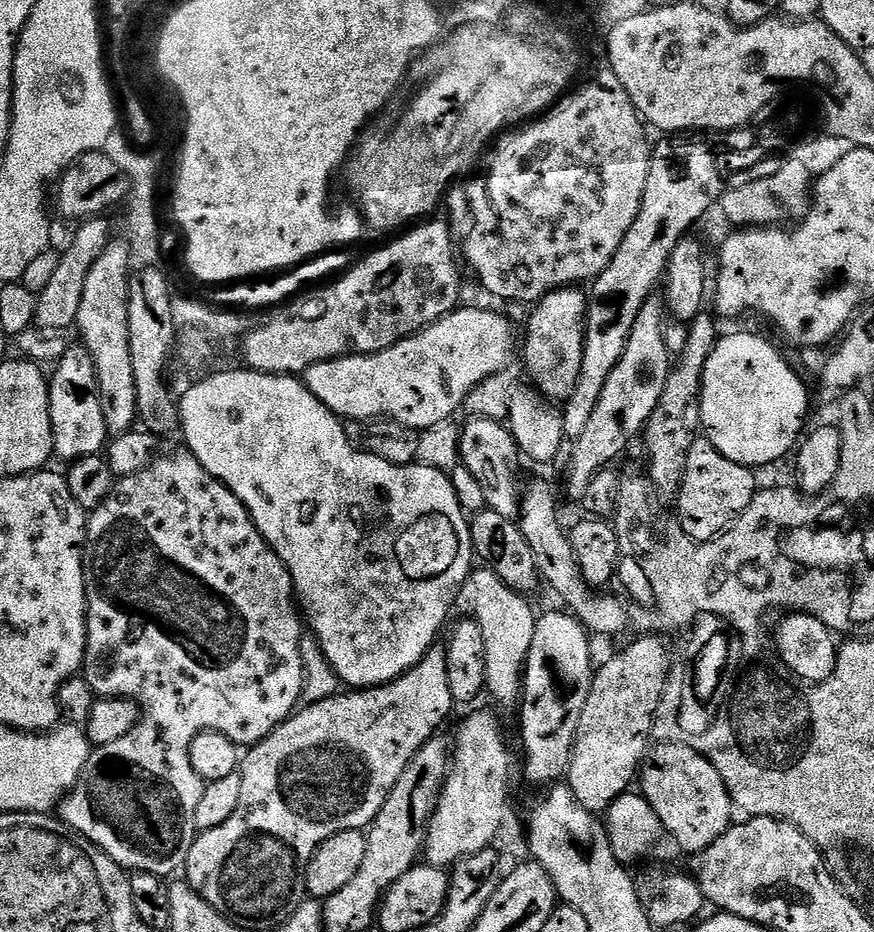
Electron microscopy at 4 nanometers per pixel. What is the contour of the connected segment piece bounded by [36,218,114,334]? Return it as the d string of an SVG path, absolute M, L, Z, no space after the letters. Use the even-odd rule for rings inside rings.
M93 218L83 221L79 225L76 237L68 249L60 252L58 270L50 286L42 290L36 297L36 324L44 327L49 334L60 334L63 328L71 329L78 318L78 306L82 302L82 290L86 286L86 274L90 274L90 266L94 266L96 259L104 253L114 232L104 218Z

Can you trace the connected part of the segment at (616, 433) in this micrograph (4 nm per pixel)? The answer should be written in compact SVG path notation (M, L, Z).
M653 294L644 303L642 310L638 310L638 319L634 321L634 330L630 330L630 338L626 342L626 354L622 354L618 366L610 374L586 430L575 441L574 448L576 450L572 454L572 469L568 472L568 496L570 499L576 500L576 502L583 501L586 486L590 486L594 474L605 471L611 465L608 463L618 459L631 446L632 439L635 436L637 439L643 433L645 426L648 425L648 419L654 414L674 367L674 356L668 352L664 337L665 325L666 304L659 295Z

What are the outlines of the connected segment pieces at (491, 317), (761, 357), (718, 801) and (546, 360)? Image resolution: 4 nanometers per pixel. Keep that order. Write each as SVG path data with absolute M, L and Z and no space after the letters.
M457 307L437 324L423 328L414 336L400 340L381 352L369 356L341 356L339 360L327 360L310 366L303 373L304 385L332 411L334 416L348 420L388 421L402 427L417 430L439 428L457 411L463 409L465 398L484 380L499 377L503 368L518 352L518 334L504 316L487 312L484 308Z
M736 332L733 336L721 335L716 349L704 367L704 389L700 395L700 422L703 435L730 462L759 469L759 464L772 464L797 447L805 431L804 419L808 416L808 388L800 376L780 357L780 352L768 340L752 332Z
M663 742L651 749L650 755L643 761L642 771L638 776L638 788L650 802L654 814L658 814L661 829L672 835L672 840L687 854L695 854L706 850L706 846L714 846L722 834L734 823L734 805L718 770L712 765L708 757L692 748L687 748L679 742Z
M579 287L560 288L557 292L551 292L549 296L543 296L536 301L532 312L528 316L528 334L522 338L522 356L524 352L524 364L528 367L528 376L531 383L543 396L553 402L566 402L578 390L580 375L582 374L582 362L584 358L584 334L590 300L584 296Z

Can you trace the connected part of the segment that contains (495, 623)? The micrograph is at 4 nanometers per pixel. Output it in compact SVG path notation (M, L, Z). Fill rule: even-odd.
M480 566L471 573L472 608L478 626L482 626L482 638L486 641L487 695L492 695L495 707L515 709L524 690L524 668L528 664L530 646L534 642L534 630L538 619L528 605L527 595L515 592L498 578L487 566Z

